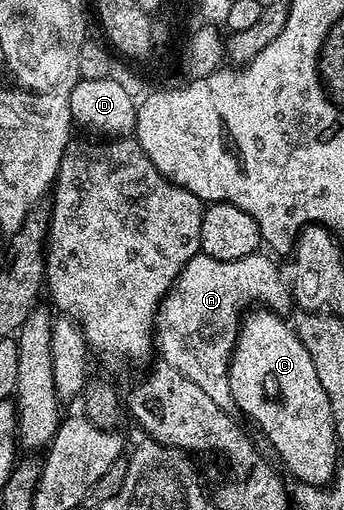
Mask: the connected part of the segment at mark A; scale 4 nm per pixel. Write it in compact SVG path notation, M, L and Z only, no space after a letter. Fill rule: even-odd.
M257 254L246 258L234 258L230 262L222 262L218 258L206 255L195 256L186 262L186 266L176 276L172 288L165 293L156 311L154 325L154 344L161 352L163 363L174 366L190 382L195 382L209 398L214 398L224 412L232 412L234 405L230 386L228 385L228 361L232 358L232 347L240 331L240 321L246 310L253 306L263 306L277 314L283 313L284 307L289 307L290 293L287 284L282 279L281 269L276 268L277 261L271 255Z

